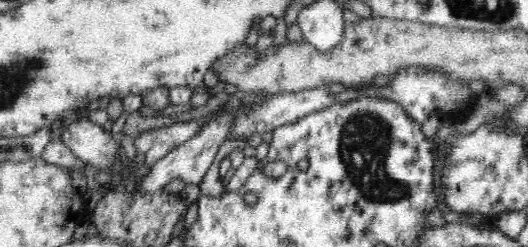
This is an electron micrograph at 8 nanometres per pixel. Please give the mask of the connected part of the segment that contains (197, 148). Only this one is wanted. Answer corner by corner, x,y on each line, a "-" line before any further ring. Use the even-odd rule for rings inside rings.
224,110
220,114
211,117
202,130
198,130
188,140
184,141
180,146
172,148
166,156
158,159
150,168
150,171
142,178
139,183
134,184
130,188
138,193
155,193
163,190
174,178
182,178
185,183
199,184
203,180
203,176
208,172
210,164
218,152
220,145
229,138
229,132
233,125
233,112

